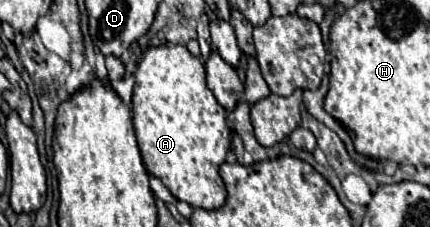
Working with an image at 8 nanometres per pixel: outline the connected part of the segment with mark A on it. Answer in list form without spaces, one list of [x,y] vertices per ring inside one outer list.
[[[186,46],[148,48],[134,72],[132,118],[144,166],[150,174],[162,180],[174,198],[188,202],[192,208],[204,210],[218,210],[226,202],[226,188],[218,168],[224,164],[226,152],[230,150],[230,128],[226,126],[226,110],[206,86],[206,70],[198,56],[192,56]]]

